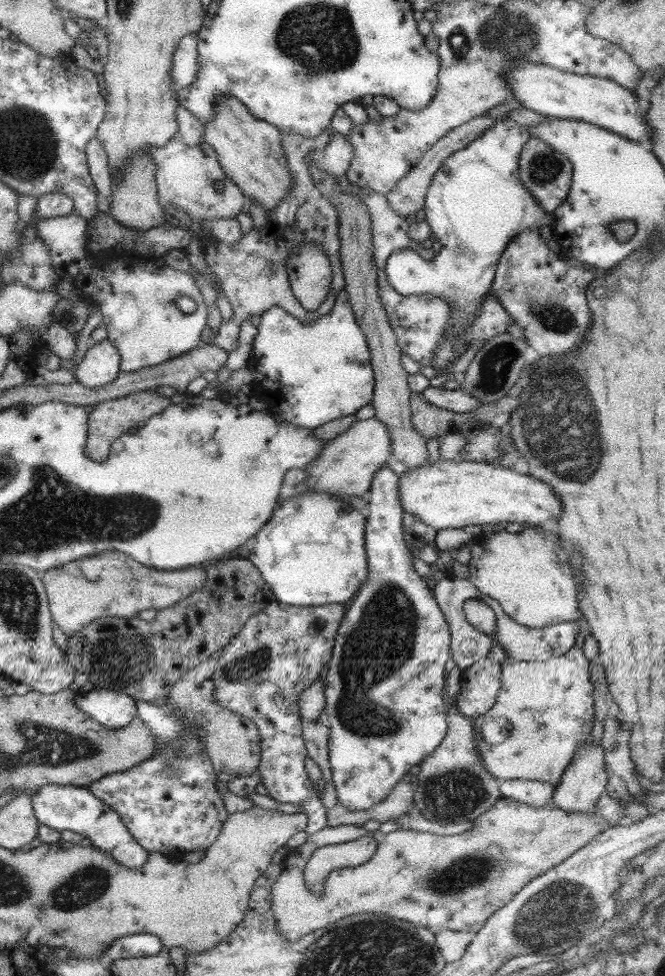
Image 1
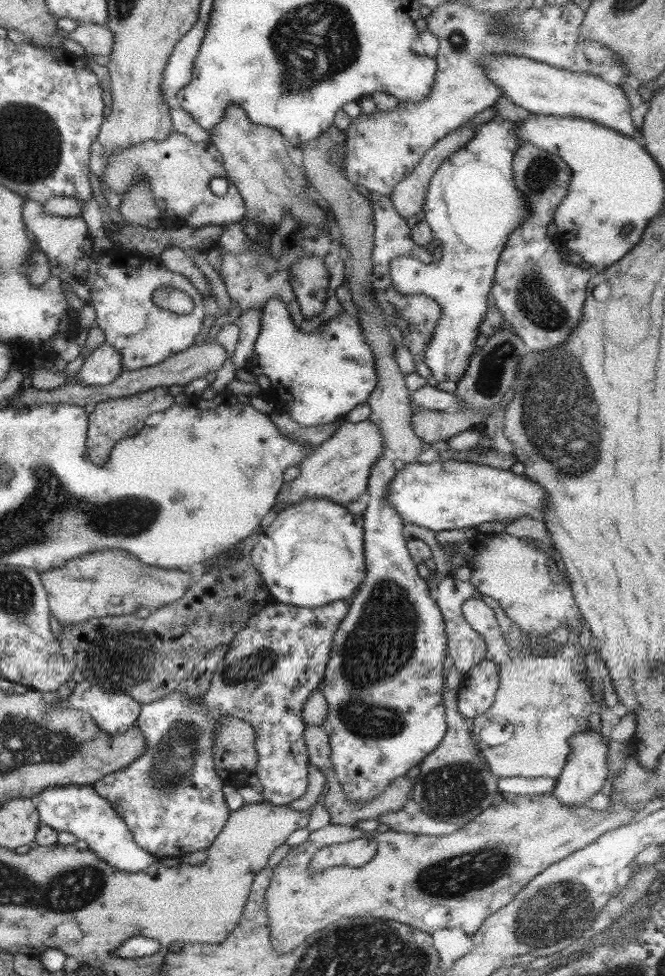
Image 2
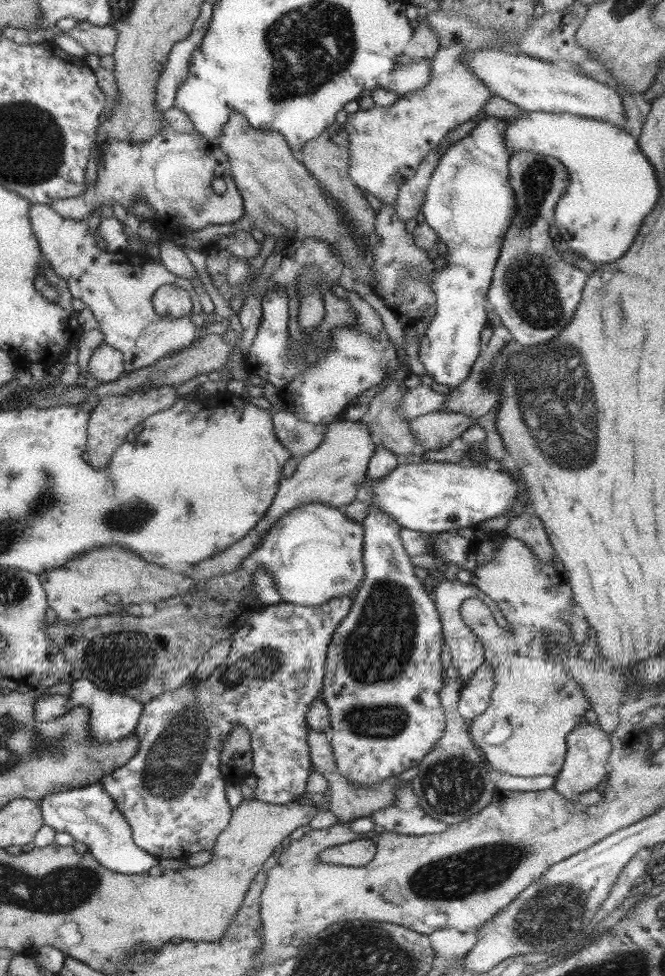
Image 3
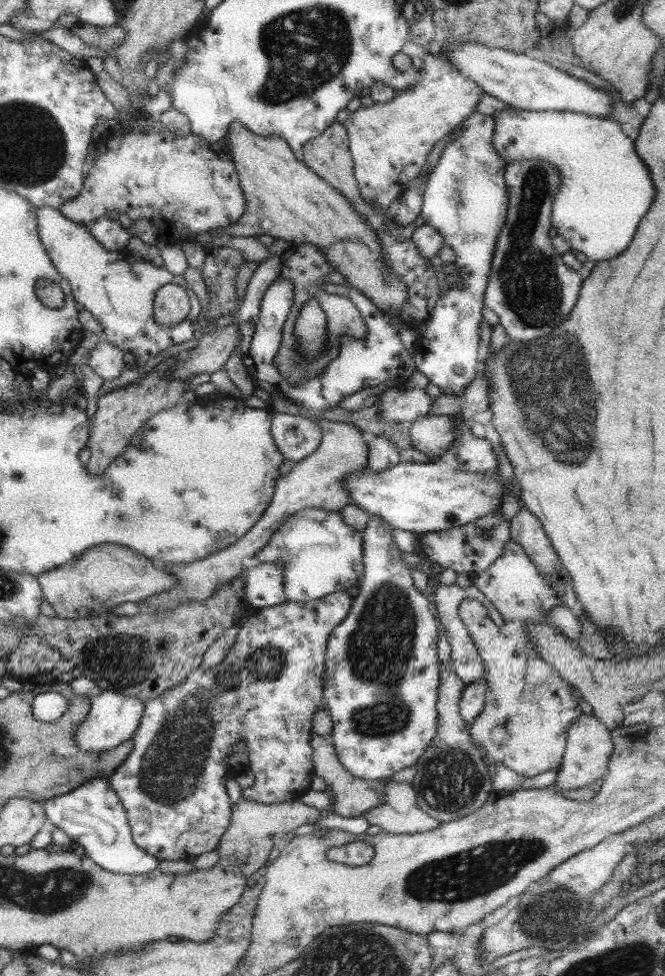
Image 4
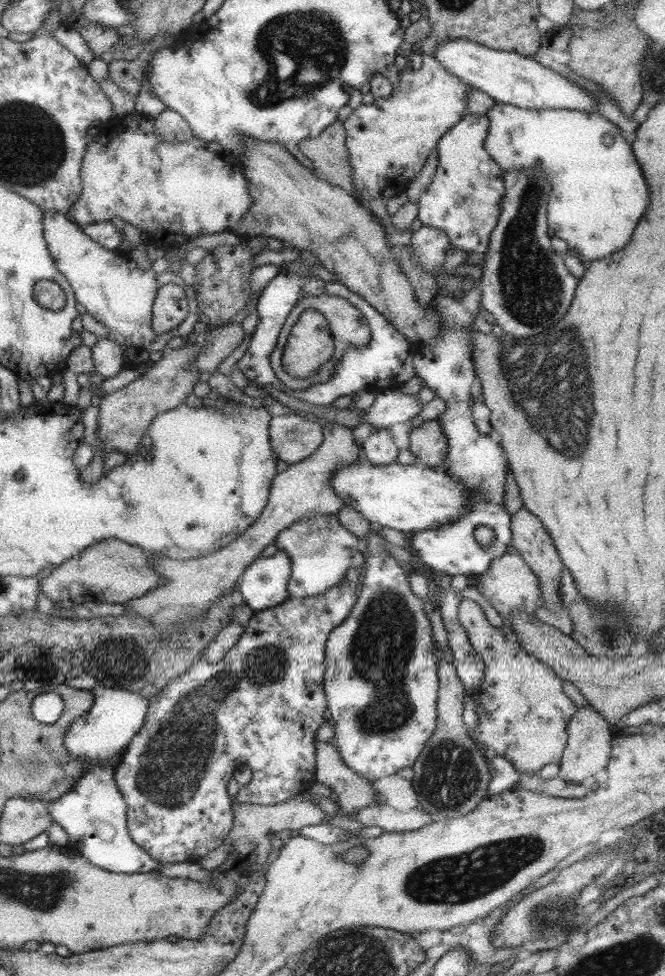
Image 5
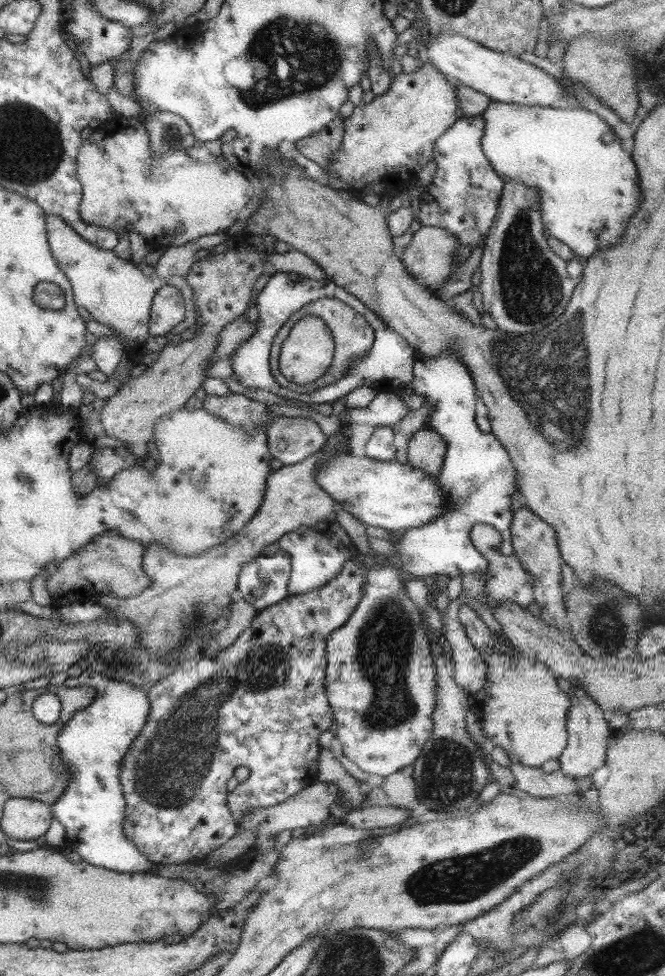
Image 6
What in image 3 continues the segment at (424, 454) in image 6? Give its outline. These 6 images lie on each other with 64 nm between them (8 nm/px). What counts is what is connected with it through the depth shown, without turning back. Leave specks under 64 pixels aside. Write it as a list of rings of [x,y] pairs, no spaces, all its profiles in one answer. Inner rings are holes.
[[[432,411],[409,420],[410,431],[419,450],[445,448],[477,422],[474,417],[454,411]]]

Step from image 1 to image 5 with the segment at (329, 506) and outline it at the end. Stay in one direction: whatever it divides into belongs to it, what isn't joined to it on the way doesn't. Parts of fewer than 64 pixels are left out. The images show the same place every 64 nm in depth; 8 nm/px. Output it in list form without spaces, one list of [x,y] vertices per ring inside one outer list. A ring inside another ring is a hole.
[[[337,514],[306,515],[282,530],[274,543],[266,546],[259,554],[261,558],[270,558],[276,552],[286,552],[290,558],[291,575],[287,591],[291,598],[304,599],[325,594],[332,586],[346,578],[350,568],[362,571],[365,566],[364,552],[358,549],[359,539],[340,524]]]

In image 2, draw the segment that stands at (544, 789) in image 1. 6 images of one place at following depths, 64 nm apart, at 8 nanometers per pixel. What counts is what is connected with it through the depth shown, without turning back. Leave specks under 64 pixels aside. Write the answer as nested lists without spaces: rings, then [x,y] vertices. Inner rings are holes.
[[[514,776],[514,778],[498,779],[499,792],[514,794],[514,796],[524,796],[524,798],[542,798],[546,794],[553,794],[555,780],[552,778],[524,778]]]

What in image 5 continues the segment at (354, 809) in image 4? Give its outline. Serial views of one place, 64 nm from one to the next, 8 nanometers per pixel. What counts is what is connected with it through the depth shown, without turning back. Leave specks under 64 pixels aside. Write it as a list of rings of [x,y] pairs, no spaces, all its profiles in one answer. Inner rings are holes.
[[[316,739],[314,747],[316,781],[332,790],[341,814],[350,817],[366,806],[377,804],[377,790],[372,781],[348,768],[334,745]]]

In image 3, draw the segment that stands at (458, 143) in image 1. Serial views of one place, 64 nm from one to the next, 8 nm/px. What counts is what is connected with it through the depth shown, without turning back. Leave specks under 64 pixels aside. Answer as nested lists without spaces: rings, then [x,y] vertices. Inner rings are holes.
[[[436,147],[428,151],[426,157],[418,165],[414,176],[404,180],[398,186],[394,207],[396,214],[404,222],[407,222],[409,218],[416,217],[421,212],[426,196],[426,188],[431,181],[432,173],[436,170],[438,162],[442,158],[442,152],[445,152],[442,147]]]

